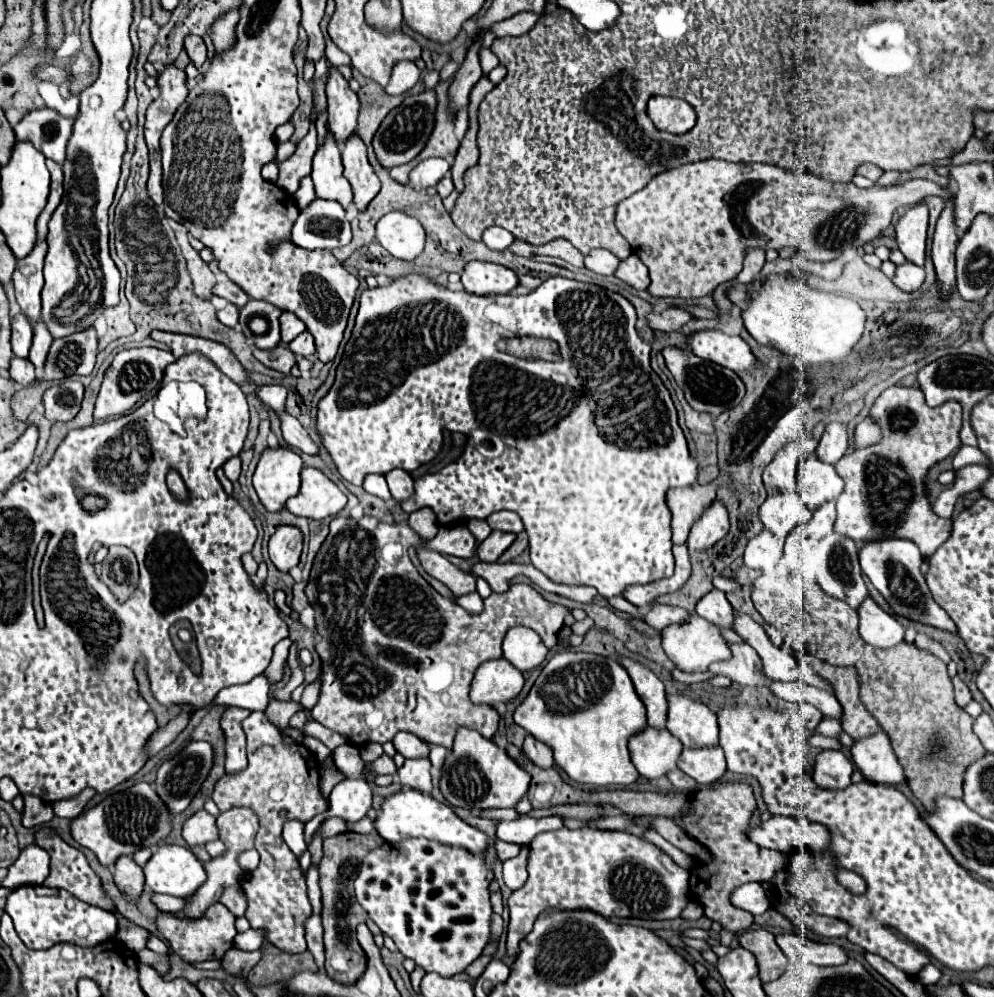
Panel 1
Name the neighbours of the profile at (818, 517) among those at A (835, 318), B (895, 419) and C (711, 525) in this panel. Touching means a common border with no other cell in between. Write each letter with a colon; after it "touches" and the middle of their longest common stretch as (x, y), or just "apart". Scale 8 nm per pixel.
A: apart
B: touches (836, 515)
C: apart

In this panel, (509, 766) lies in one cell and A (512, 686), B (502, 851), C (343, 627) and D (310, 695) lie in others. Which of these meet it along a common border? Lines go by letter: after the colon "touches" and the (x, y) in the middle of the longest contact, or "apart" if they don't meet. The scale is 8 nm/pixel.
A: apart
B: apart
C: touches (471, 729)
D: apart

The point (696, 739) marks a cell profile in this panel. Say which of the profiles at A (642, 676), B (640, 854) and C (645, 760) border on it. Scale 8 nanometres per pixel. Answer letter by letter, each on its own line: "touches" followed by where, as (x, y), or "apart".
A: touches (667, 708)
B: apart
C: touches (675, 736)

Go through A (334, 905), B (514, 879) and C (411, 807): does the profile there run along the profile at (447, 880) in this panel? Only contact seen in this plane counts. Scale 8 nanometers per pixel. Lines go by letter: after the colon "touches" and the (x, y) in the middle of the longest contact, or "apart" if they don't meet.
A: touches (357, 876)
B: apart
C: touches (436, 841)

